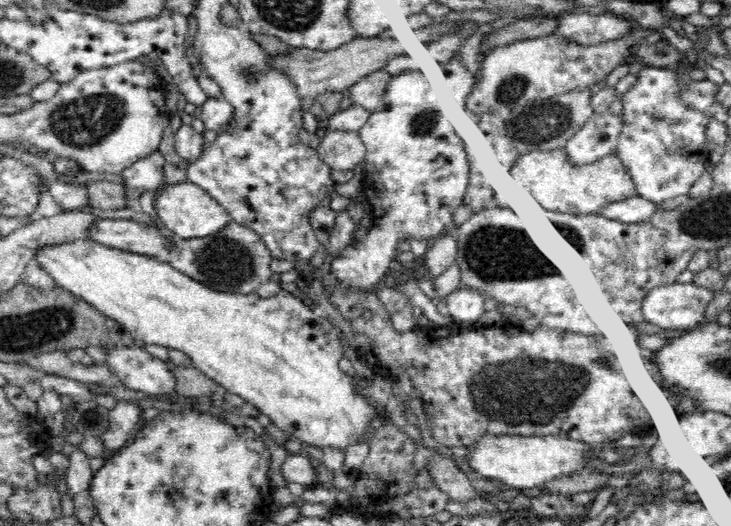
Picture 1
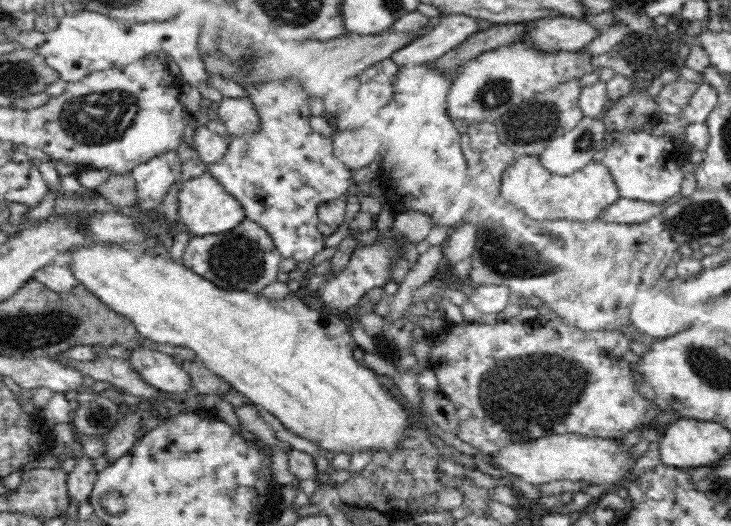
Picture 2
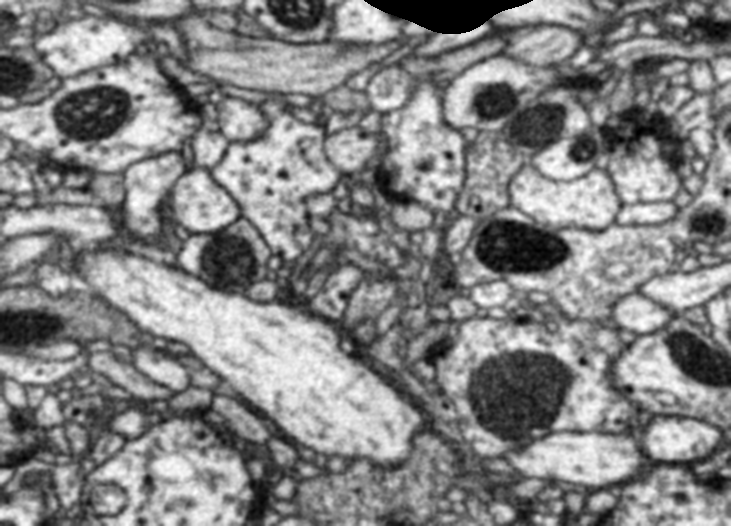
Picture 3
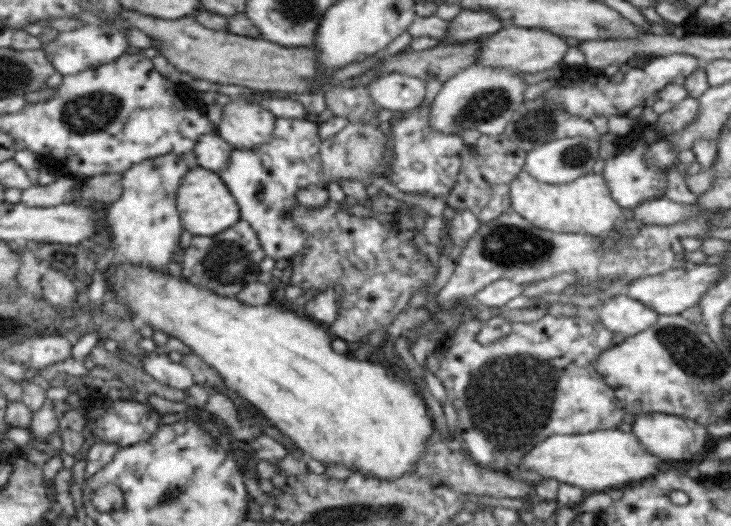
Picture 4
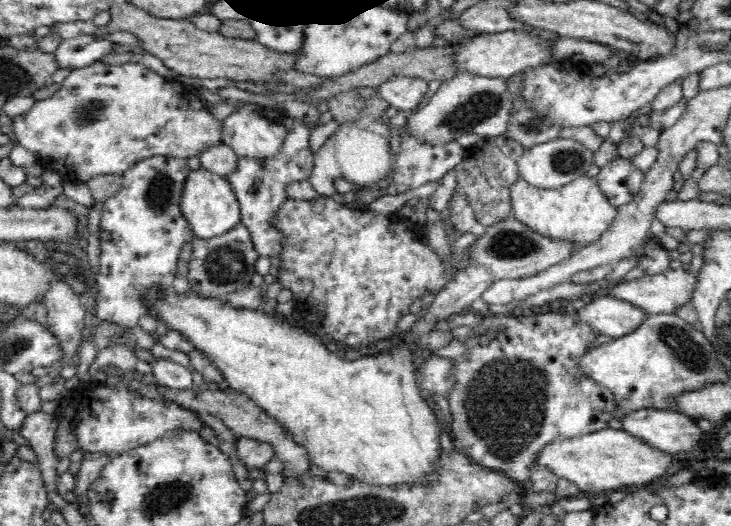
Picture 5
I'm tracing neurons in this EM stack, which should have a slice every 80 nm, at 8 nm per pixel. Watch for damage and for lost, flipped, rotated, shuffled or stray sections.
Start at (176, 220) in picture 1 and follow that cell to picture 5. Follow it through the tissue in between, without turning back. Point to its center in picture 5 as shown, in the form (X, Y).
(209, 203)

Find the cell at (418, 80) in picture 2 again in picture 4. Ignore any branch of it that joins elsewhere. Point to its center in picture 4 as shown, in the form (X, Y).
(427, 161)

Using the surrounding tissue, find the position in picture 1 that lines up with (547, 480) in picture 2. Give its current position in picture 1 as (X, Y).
(535, 482)

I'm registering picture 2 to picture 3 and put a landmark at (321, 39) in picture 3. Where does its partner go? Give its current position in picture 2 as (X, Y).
(315, 37)

